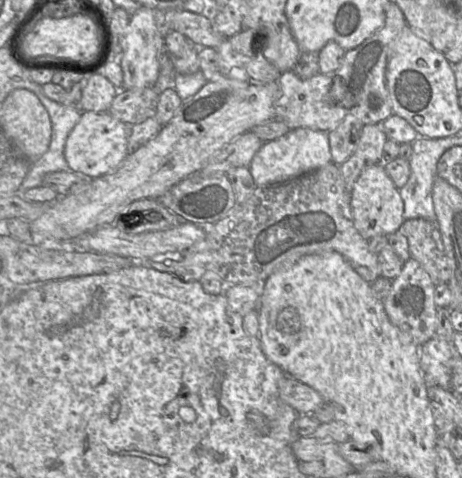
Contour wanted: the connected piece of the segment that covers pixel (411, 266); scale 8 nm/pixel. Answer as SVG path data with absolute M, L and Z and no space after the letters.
M400 232L387 236L389 246L393 252L404 261L401 273L392 279L389 293L382 298L385 312L393 325L395 325L416 345L422 345L435 336L437 327L438 307L434 302L436 285L420 263L411 259L407 238Z

